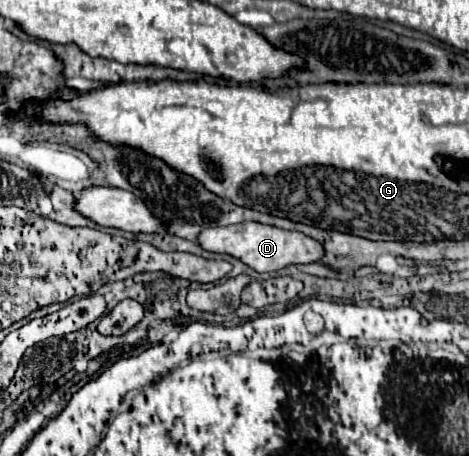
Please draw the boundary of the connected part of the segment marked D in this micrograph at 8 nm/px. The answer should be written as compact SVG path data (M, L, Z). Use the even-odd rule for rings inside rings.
M238 223L238 225L228 225L228 227L202 229L196 243L204 251L228 253L258 273L276 271L294 263L312 263L322 257L322 247L318 247L318 241L298 231L286 231L286 229L278 229L278 227L262 225L262 223Z

